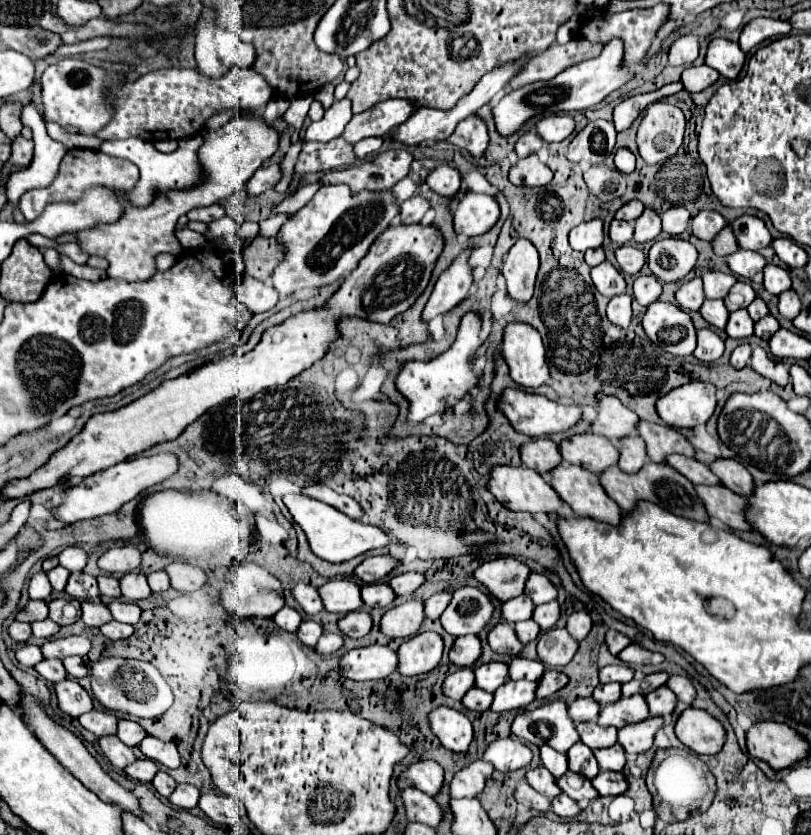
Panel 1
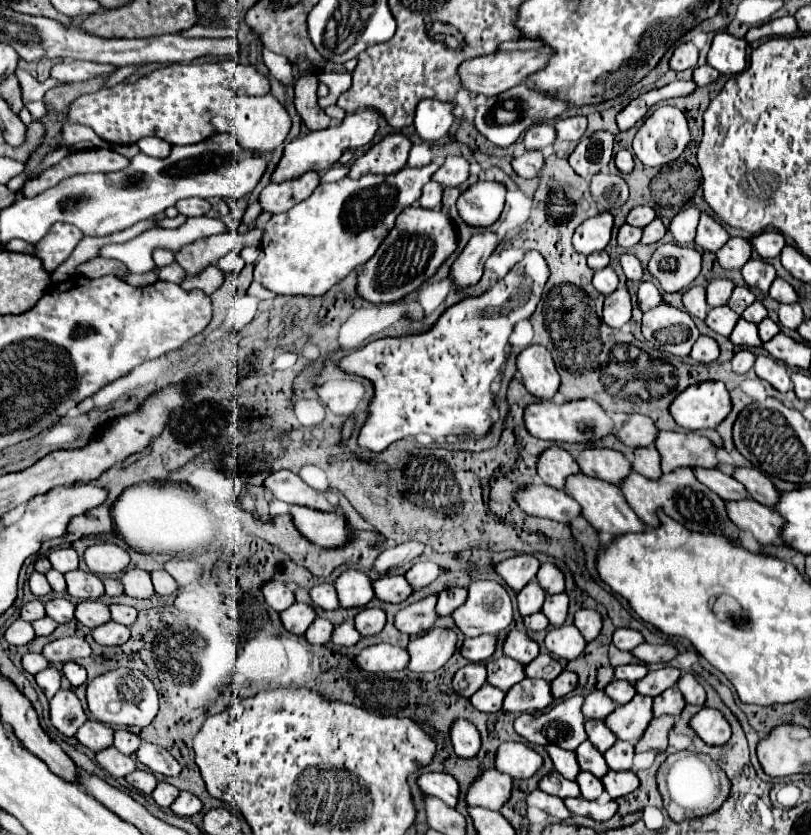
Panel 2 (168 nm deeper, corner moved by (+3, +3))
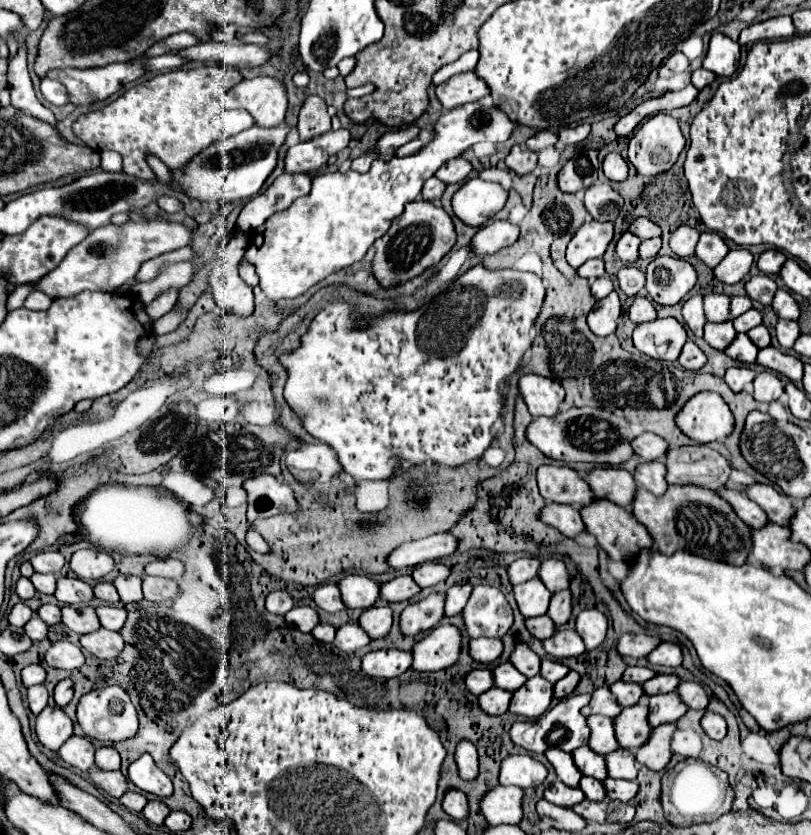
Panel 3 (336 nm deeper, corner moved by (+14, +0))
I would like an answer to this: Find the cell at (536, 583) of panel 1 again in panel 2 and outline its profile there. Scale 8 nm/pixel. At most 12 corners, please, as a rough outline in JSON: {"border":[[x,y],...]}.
{"border":[[541,564],[537,582],[547,594],[565,590],[565,578],[553,564]]}

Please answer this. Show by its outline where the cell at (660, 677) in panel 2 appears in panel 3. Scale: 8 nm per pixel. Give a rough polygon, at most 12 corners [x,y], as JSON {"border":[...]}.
{"border":[[656,675],[644,683],[646,695],[670,693],[678,675]]}

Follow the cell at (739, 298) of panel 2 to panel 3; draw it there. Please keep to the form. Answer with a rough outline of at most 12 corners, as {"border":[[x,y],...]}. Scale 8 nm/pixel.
{"border":[[732,297],[732,317],[752,309],[752,299]]}

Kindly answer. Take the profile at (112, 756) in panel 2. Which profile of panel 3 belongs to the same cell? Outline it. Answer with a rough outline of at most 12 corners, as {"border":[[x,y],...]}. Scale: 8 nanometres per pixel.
{"border":[[90,769],[90,779],[110,797],[120,799],[128,781],[120,771]]}

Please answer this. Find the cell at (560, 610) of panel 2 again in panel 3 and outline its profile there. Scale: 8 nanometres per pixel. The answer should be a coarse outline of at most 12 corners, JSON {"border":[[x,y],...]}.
{"border":[[570,589],[554,593],[548,617],[560,627],[572,615]]}

